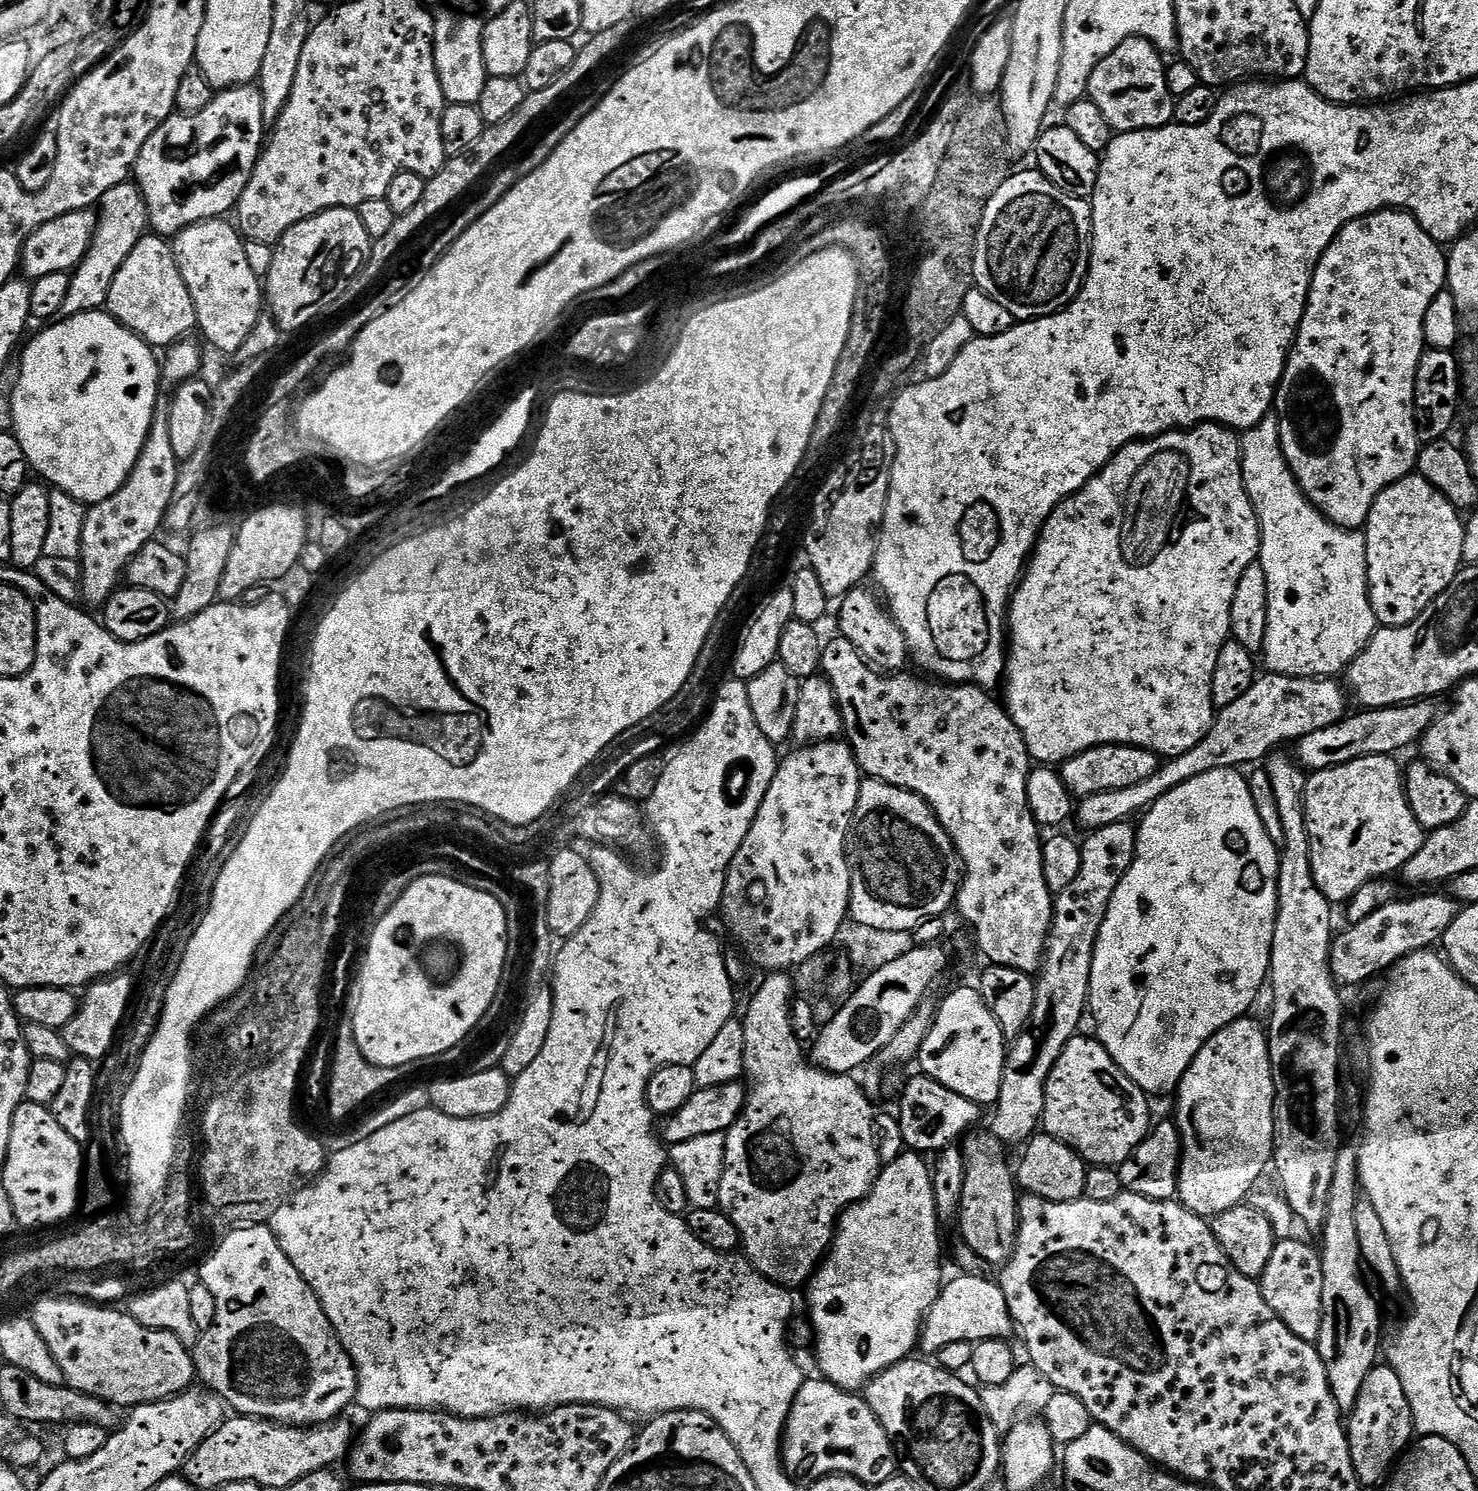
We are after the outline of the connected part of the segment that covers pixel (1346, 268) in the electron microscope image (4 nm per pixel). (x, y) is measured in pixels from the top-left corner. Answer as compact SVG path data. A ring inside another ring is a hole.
M1381 210L1364 216L1361 220L1351 220L1340 229L1340 233L1330 242L1330 246L1317 262L1312 271L1312 285L1308 288L1308 305L1302 314L1300 329L1288 360L1284 364L1284 373L1280 385L1276 388L1274 414L1280 419L1280 441L1282 454L1300 484L1306 498L1323 516L1339 528L1360 530L1367 525L1368 515L1382 490L1404 476L1413 475L1416 459L1422 447L1416 433L1416 403L1414 402L1414 382L1420 356L1426 351L1422 318L1426 318L1426 309L1438 293L1445 291L1448 278L1448 258L1445 249L1422 230L1422 226L1406 210Z

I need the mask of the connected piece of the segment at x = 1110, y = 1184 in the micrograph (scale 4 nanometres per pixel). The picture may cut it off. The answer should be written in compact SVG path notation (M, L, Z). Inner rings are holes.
M1164 1120L1149 1131L1147 1138L1136 1147L1132 1157L1115 1169L1103 1166L1091 1167L1084 1187L1085 1199L1090 1201L1110 1201L1119 1196L1122 1189L1151 1200L1171 1200L1176 1196L1176 1183L1180 1173L1180 1128L1175 1123Z

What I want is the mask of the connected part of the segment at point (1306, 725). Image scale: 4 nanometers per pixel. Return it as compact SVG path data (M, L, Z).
M1257 675L1250 690L1246 690L1246 694L1238 698L1238 702L1215 713L1206 738L1202 738L1198 746L1186 750L1186 754L1165 759L1156 772L1146 778L1146 782L1137 782L1135 786L1126 786L1122 790L1106 790L1102 794L1083 797L1078 804L1081 822L1085 824L1085 829L1095 830L1114 822L1131 821L1135 812L1143 813L1154 802L1158 802L1158 798L1174 790L1174 786L1182 786L1182 782L1198 778L1198 774L1206 774L1219 768L1239 769L1244 766L1240 764L1252 764L1260 759L1263 761L1284 746L1280 744L1287 740L1295 742L1306 734L1314 734L1314 730L1326 730L1326 726L1334 726L1334 722L1343 720L1349 711L1348 700L1350 704L1349 693L1340 682L1336 678Z

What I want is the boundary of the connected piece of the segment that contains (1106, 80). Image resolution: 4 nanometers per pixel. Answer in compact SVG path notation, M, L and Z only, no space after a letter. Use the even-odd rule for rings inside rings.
M1141 36L1122 42L1118 50L1098 62L1094 74L1090 74L1086 96L1102 110L1103 117L1116 134L1164 128L1173 123L1176 114L1176 102L1168 88L1165 57L1159 48Z

